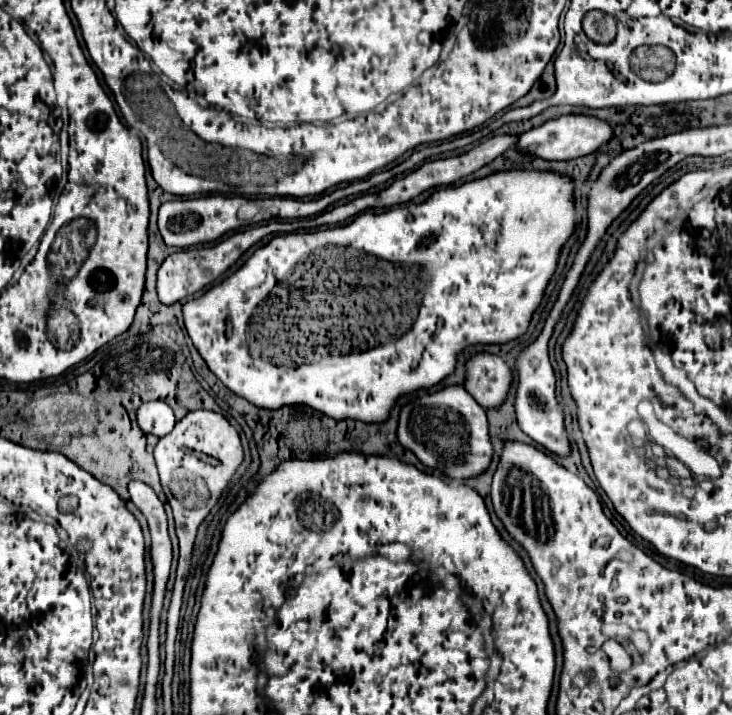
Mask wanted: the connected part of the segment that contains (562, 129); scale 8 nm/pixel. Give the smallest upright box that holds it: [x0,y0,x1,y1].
[518,114,614,160]

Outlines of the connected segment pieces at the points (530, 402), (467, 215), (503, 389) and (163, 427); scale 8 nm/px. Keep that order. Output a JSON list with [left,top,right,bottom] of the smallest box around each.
[[516,286,572,456],[184,170,576,422],[464,354,512,410],[138,400,176,438]]

